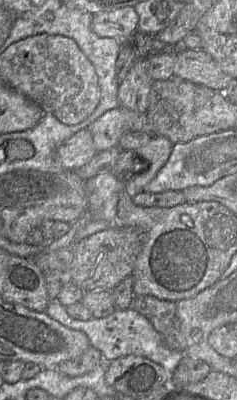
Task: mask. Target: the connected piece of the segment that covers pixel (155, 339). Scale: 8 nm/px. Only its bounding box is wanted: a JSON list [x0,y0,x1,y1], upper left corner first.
[45,300,184,381]

